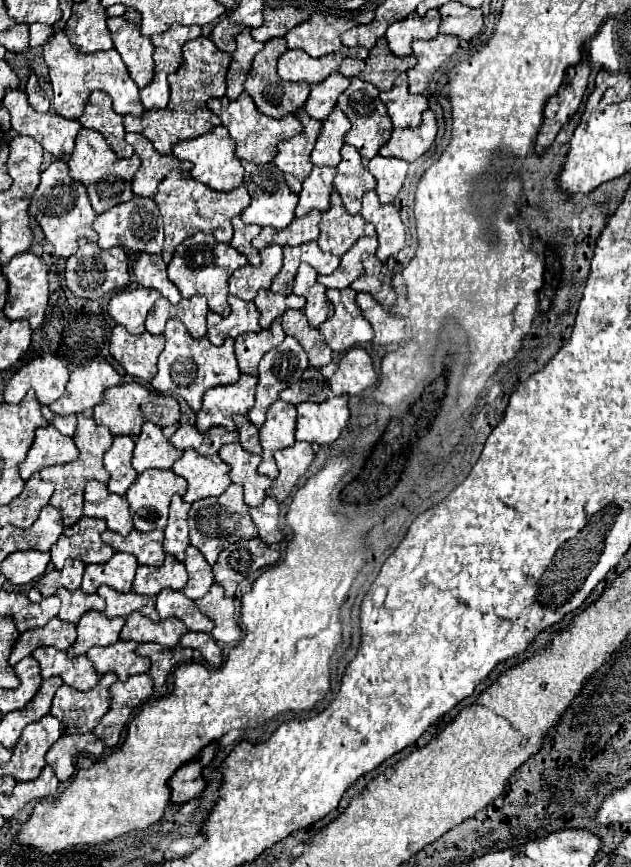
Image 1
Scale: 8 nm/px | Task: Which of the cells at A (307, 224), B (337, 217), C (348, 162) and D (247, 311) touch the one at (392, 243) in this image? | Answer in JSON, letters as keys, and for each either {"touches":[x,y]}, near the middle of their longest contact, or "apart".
{"A":"apart","B":{"touches":[369,222]},"C":{"touches":[361,199]},"D":"apart"}

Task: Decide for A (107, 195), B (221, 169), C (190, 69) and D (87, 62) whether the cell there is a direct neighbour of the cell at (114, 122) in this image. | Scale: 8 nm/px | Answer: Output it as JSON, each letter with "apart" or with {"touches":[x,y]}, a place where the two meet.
{"A":{"touches":[107,143]},"B":"apart","C":{"touches":[123,124]},"D":{"touches":[108,95]}}

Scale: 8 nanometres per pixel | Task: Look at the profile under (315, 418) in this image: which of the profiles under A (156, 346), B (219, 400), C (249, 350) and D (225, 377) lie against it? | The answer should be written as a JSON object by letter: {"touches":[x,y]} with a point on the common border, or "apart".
{"A":"apart","B":"apart","C":"apart","D":"apart"}

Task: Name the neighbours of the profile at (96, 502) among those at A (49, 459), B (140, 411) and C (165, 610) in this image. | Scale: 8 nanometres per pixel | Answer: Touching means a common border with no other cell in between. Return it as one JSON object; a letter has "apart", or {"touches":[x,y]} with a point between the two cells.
{"A":"apart","B":"apart","C":"apart"}

